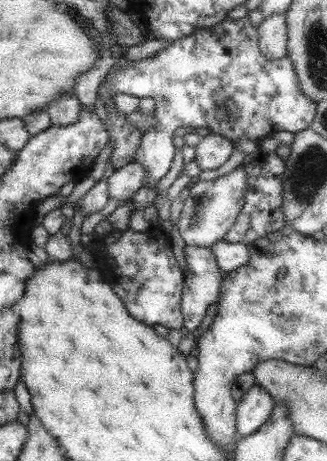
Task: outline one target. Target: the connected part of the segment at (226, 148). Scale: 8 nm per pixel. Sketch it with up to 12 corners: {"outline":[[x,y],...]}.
{"outline":[[212,133],[196,146],[201,170],[216,170],[234,154],[234,141]]}

